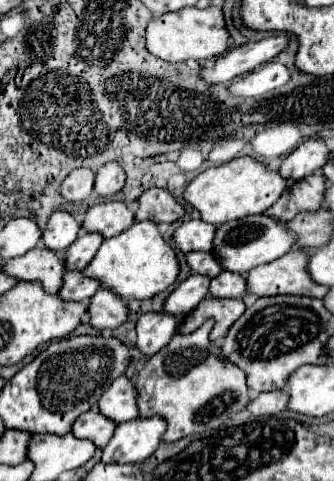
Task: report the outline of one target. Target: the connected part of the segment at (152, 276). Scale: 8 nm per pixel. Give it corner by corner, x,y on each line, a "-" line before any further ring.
137,221
127,231
105,239
83,275
99,279
105,289
115,291
121,299
151,299
171,287
179,275
179,259
175,249
163,239
159,225
153,221

